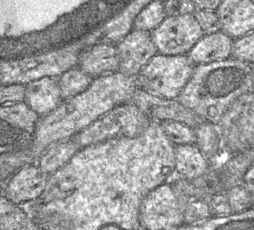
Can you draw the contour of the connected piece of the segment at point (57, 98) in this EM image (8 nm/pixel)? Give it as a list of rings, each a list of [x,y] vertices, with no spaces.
[[[43,77],[25,85],[24,102],[39,116],[51,113],[62,100],[57,79]]]

